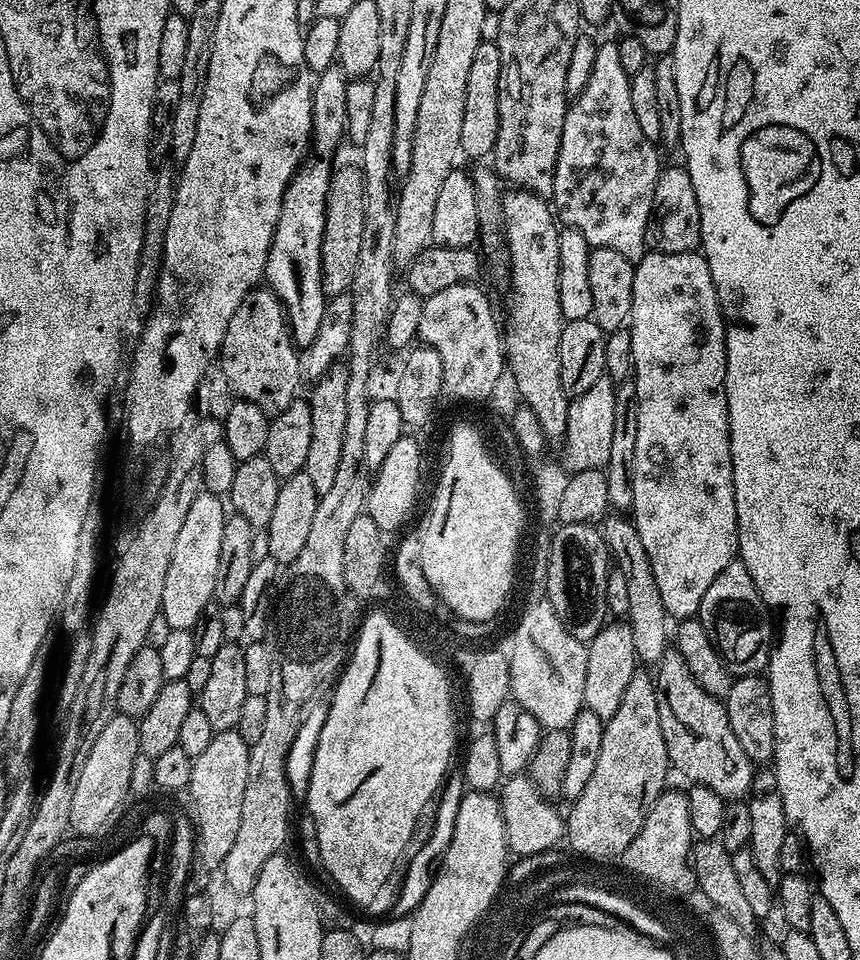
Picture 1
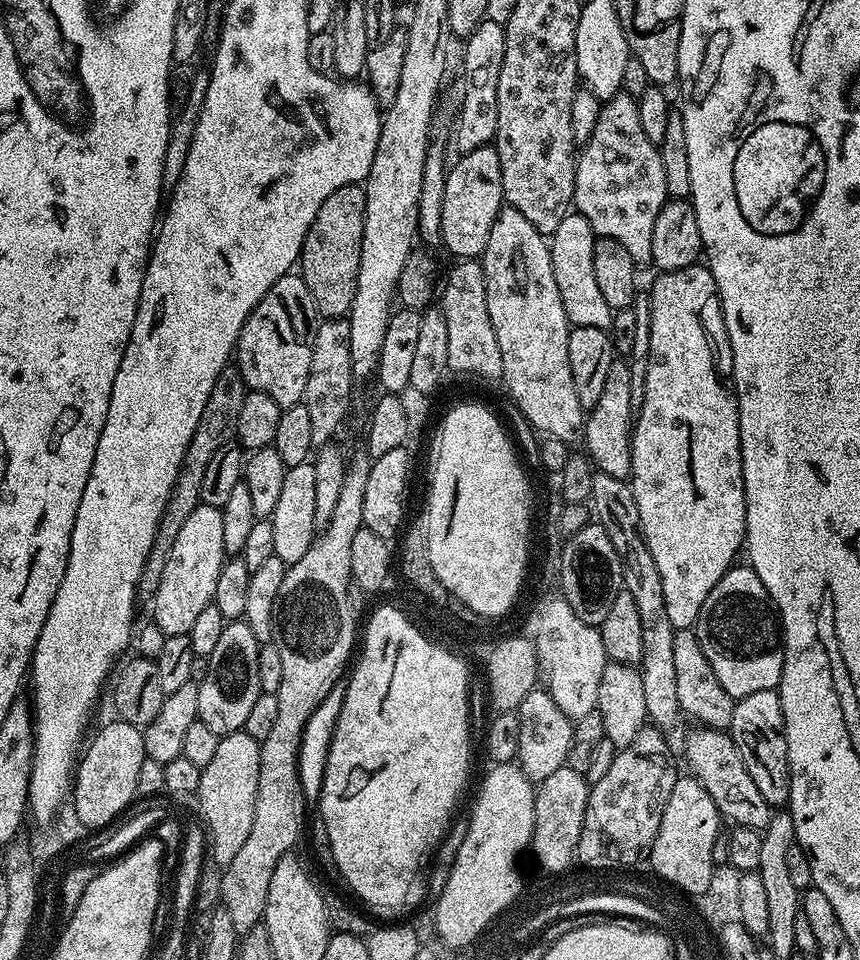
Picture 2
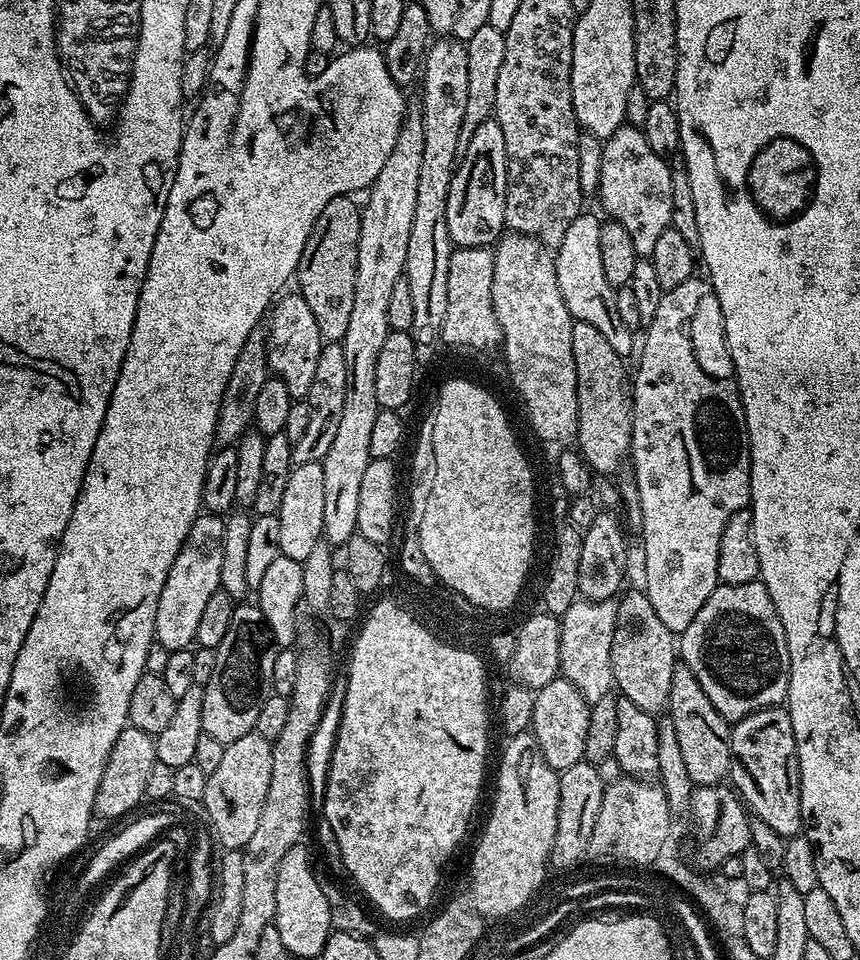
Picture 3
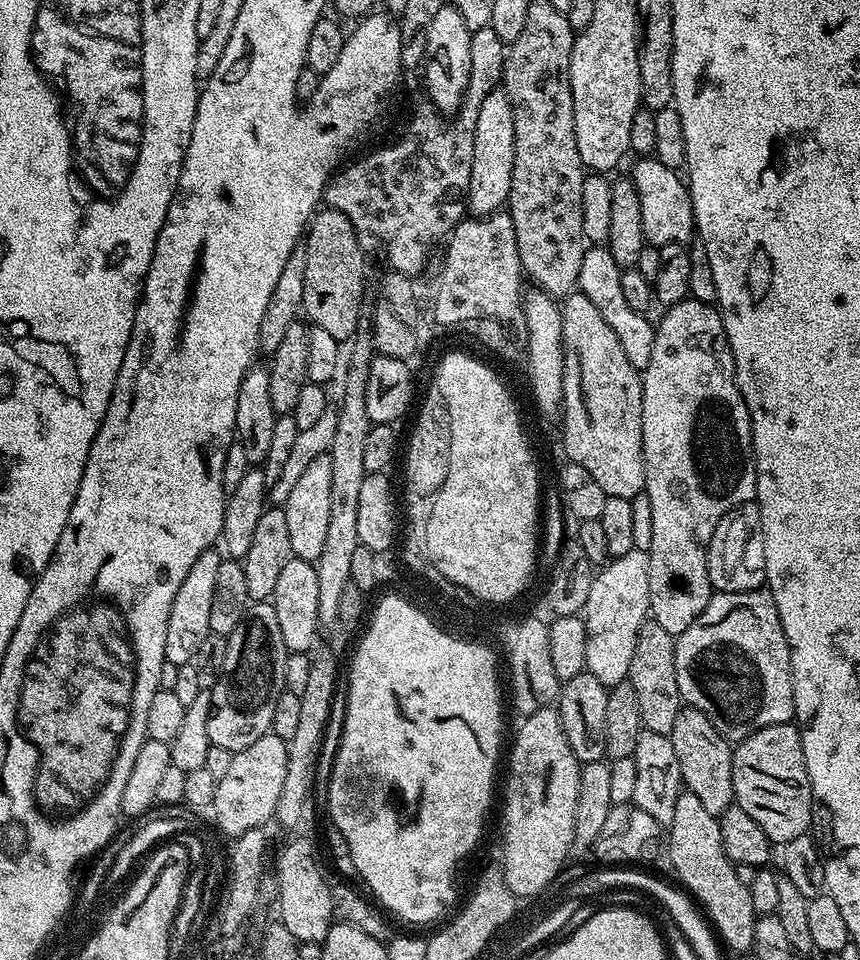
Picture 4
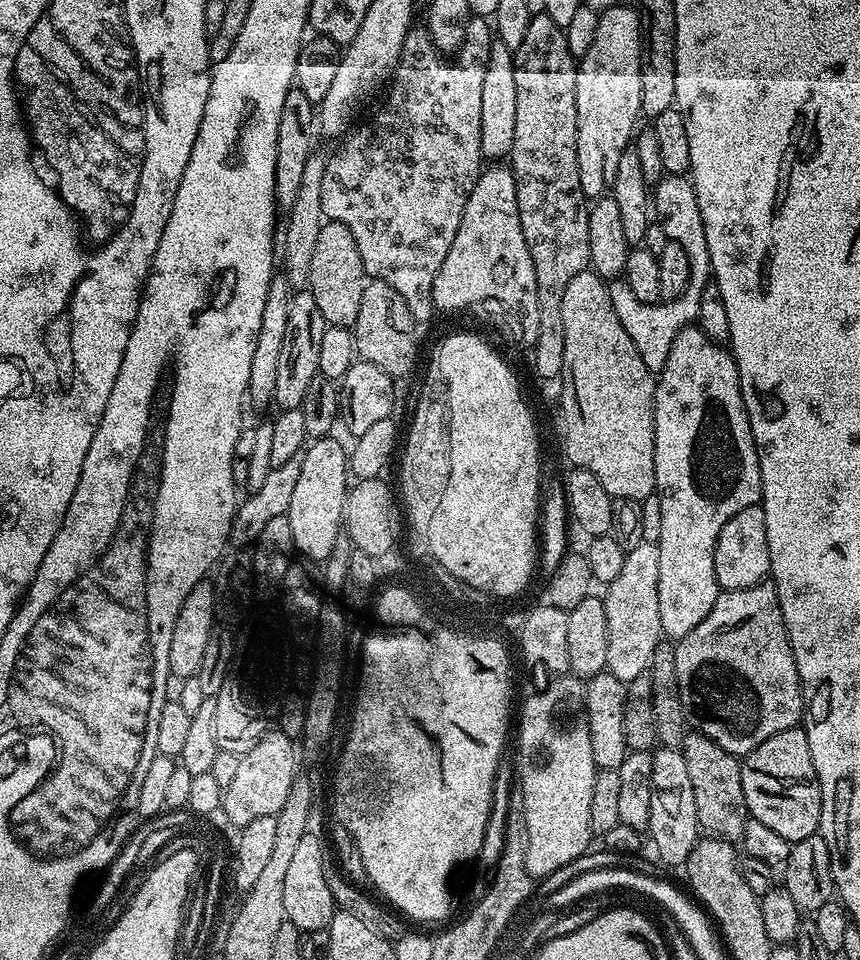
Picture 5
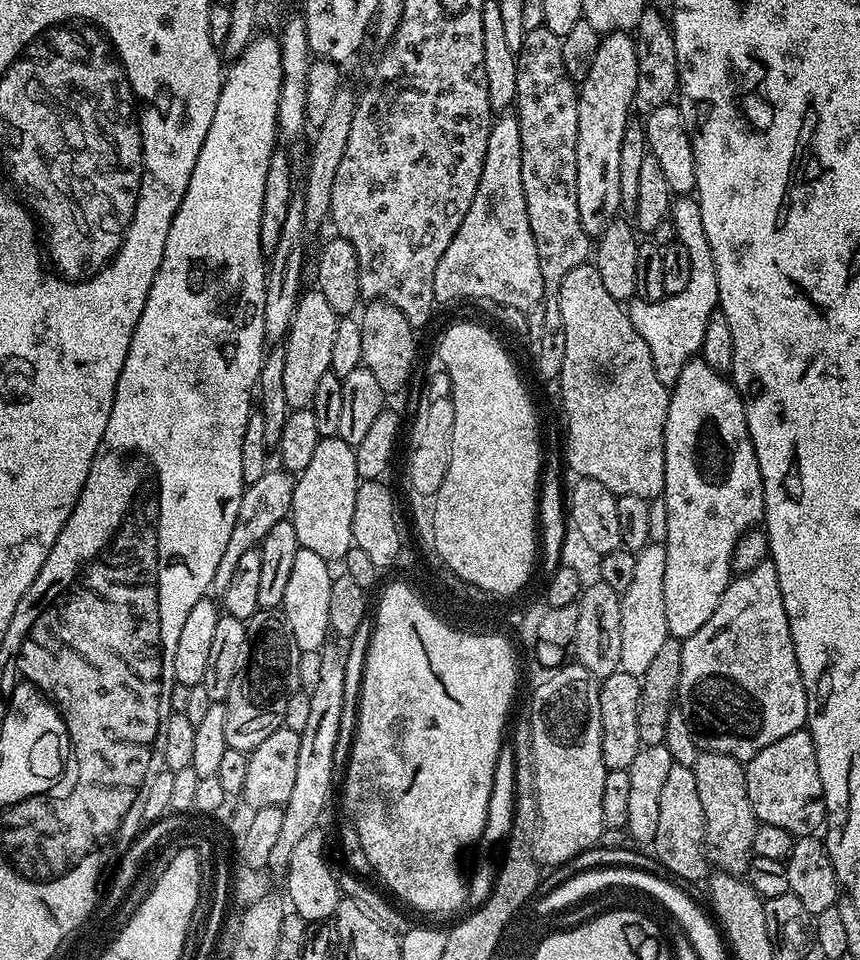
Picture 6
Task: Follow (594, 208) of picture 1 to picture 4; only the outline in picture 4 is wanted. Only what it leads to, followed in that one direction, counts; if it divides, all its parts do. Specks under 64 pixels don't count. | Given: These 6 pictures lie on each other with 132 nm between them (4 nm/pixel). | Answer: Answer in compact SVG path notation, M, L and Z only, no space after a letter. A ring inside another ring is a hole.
M640 158L635 162L637 164L633 166L630 178L638 190L638 203L642 206L642 230L645 241L653 246L662 244L687 245L696 232L696 219L692 209L692 195L688 193L687 183L682 179L681 173L675 168L662 166L662 162L658 162L655 158ZM592 246L587 249L584 253L584 257L582 258L582 270L578 270L578 278L576 279L578 285L578 291L582 294L586 294L586 298L590 298L590 302L594 302L594 306L598 306L598 310L602 314L602 318L606 318L606 323L614 329L614 334L618 334L618 342L622 342L622 351L625 352L626 358L630 358L630 366L634 366L635 368L644 369L646 365L650 362L650 352L652 350L652 336L654 333L654 324L653 321L648 321L649 318L645 313L635 312L634 310L630 310L630 306L626 303L626 298L622 295L622 278L620 277L620 272L616 267L616 263L614 262L614 258L610 253L608 253L607 247L604 246Z

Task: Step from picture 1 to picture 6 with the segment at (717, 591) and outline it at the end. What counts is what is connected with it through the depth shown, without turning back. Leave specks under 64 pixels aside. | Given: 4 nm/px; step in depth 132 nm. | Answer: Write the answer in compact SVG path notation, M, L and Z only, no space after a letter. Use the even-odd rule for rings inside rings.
M765 558L749 572L729 580L722 602L718 602L718 610L710 614L702 630L683 641L678 706L696 731L697 741L707 751L726 754L741 762L754 759L770 742L778 742L778 738L786 738L786 734L794 734L805 727L808 699L794 654L786 610L782 606L778 574L771 559Z

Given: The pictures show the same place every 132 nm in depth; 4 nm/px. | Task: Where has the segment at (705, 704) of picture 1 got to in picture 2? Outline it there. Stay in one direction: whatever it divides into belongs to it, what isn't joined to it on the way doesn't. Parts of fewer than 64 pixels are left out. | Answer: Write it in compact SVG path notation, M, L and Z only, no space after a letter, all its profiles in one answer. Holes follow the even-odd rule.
M694 728L686 738L684 754L689 773L696 777L700 785L710 794L711 800L723 819L732 820L733 825L746 825L752 829L763 831L772 817L772 808L762 794L758 793L757 786L742 762L731 737L720 730Z

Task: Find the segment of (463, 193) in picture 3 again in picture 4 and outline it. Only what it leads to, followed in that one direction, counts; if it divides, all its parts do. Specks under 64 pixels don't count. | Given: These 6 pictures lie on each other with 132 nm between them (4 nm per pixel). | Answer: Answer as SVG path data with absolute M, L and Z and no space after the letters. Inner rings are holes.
M503 87L496 88L490 94L486 94L486 98L482 101L482 110L478 110L478 127L474 130L474 162L470 166L470 190L468 191L468 199L466 208L473 217L479 218L489 216L492 212L499 212L508 203L508 195L510 194L510 182L514 174L514 114L510 106L510 98L505 94Z

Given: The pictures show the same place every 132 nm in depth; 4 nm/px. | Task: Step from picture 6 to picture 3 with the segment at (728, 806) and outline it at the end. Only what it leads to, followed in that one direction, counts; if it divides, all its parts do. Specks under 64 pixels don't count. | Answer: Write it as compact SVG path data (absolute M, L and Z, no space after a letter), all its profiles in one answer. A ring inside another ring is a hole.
M683 662L677 663L674 678L670 678L670 698L666 712L674 722L674 734L678 734L678 746L682 749L682 759L686 761L686 770L690 770L693 785L720 784L723 776L725 779L729 775L733 762L730 724L722 718L722 714L718 714L714 702L706 698L706 690L698 686L698 678L694 678Z

